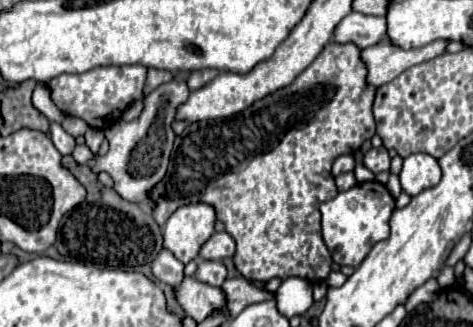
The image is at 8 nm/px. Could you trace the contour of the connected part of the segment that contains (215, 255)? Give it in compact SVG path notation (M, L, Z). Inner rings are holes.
M216 232L210 236L210 240L202 246L200 256L206 260L222 260L228 256L234 256L236 242L228 232Z

